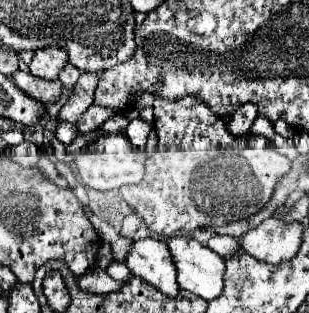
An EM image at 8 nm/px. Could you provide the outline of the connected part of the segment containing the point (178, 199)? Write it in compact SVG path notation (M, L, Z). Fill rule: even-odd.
M155 96L155 132L159 136L159 144L153 156L145 162L145 178L141 184L119 188L125 202L145 220L149 230L163 238L171 238L177 230L193 232L205 226L221 226L227 220L245 220L257 214L269 200L275 190L275 184L291 170L291 160L281 156L269 140L263 136L243 136L233 138L227 130L223 130L223 120L215 116L203 100L197 96L183 96L179 100L167 100ZM215 160L223 160L223 164L231 164L231 172L243 172L235 184L227 184L227 212L203 212L199 204L195 204L195 192L191 192L191 180L195 180L195 172L203 168L203 164L215 164Z

